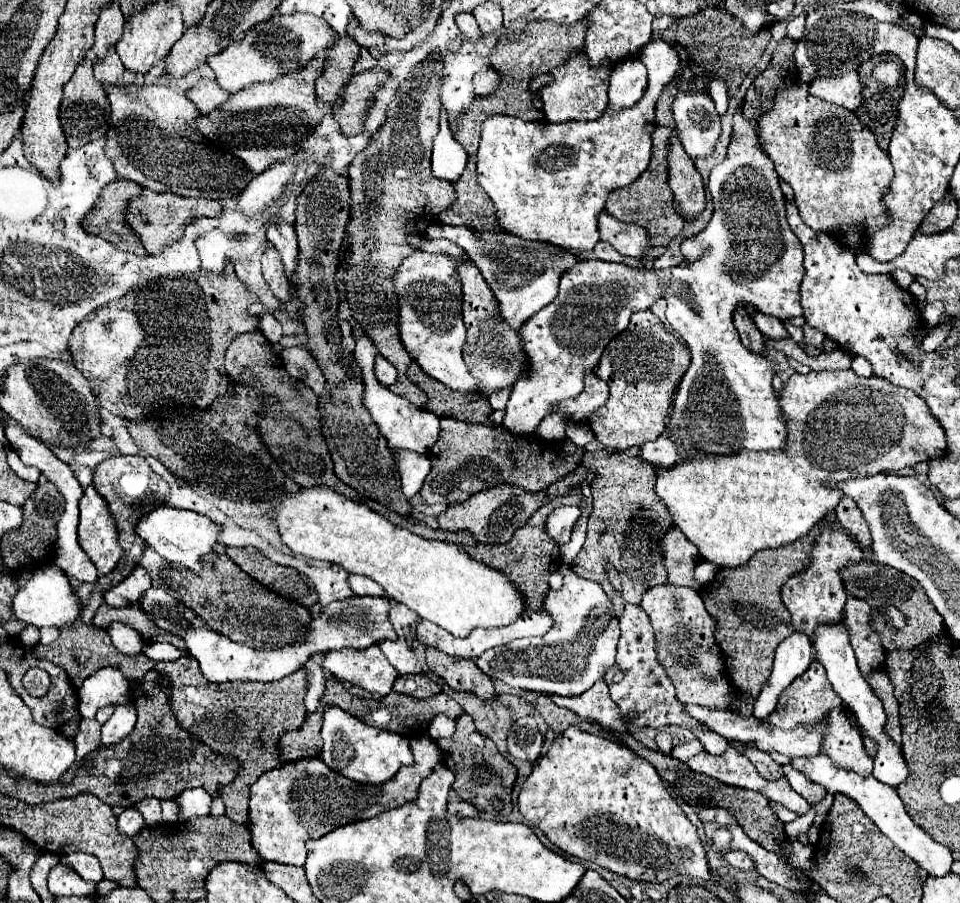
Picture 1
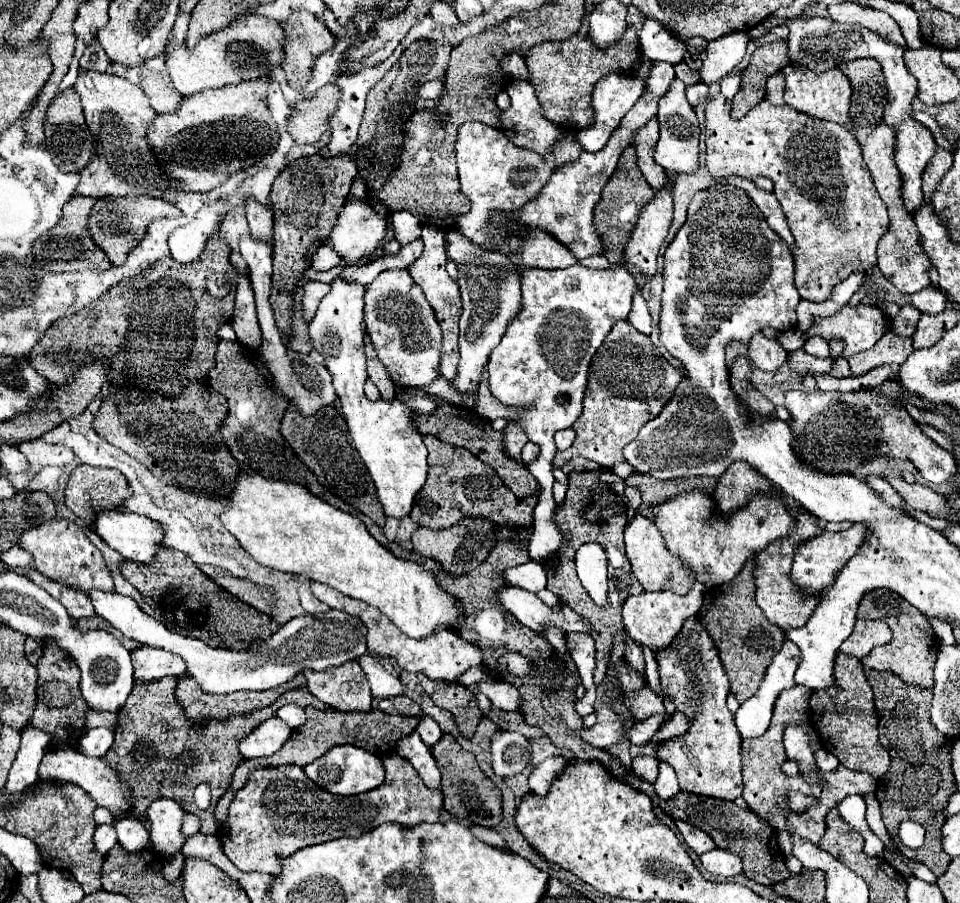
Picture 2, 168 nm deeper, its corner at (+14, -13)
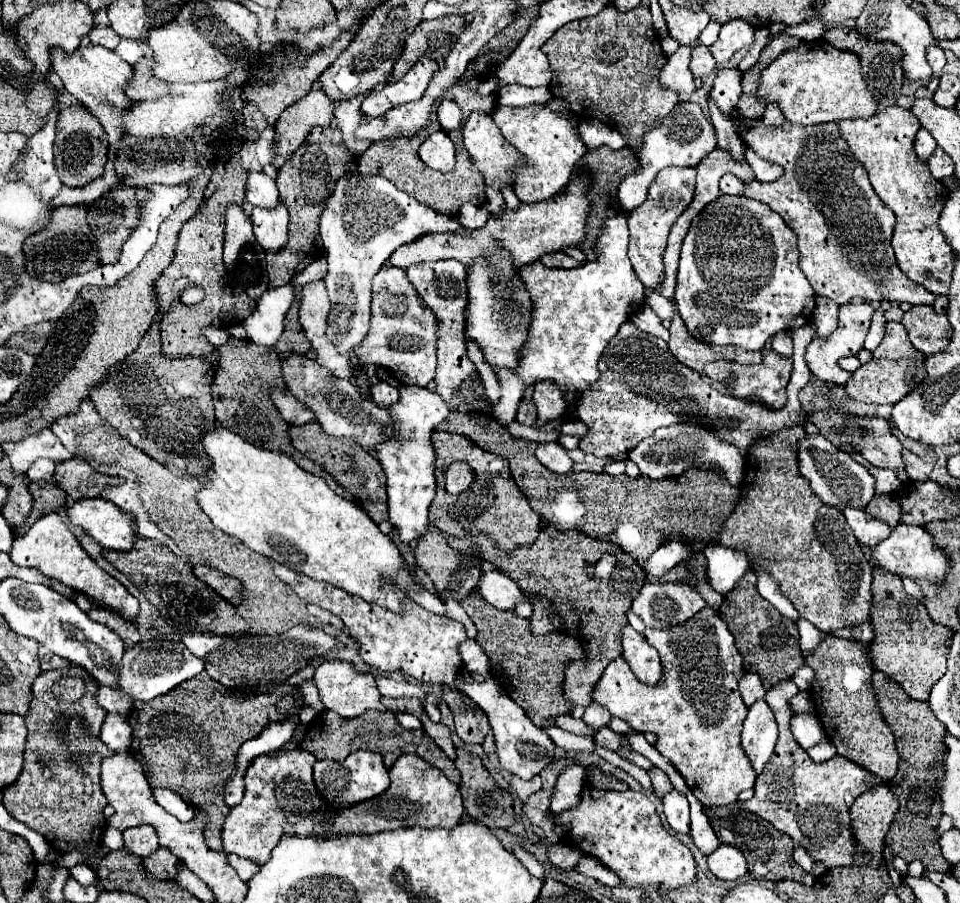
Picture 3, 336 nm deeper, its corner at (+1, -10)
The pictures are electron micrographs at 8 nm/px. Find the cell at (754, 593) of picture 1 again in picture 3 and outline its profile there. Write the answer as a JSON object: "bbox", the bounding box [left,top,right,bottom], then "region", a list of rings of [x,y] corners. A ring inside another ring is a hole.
{"bbox":[720,571,804,689],"region":[[[748,571],[734,589],[724,595],[724,603],[720,607],[720,617],[726,621],[728,631],[736,639],[736,647],[744,657],[744,669],[750,673],[758,673],[762,685],[766,689],[776,683],[790,679],[796,669],[804,665],[802,651],[798,645],[798,629],[796,623],[788,617],[782,617],[756,589],[756,573]]]}

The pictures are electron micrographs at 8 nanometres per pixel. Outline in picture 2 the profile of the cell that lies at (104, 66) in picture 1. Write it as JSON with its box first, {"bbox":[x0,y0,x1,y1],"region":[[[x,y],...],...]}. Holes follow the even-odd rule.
{"bbox":[79,42,109,72],"region":[[[93,42],[93,44],[87,46],[87,50],[85,50],[85,54],[81,56],[79,64],[81,64],[81,68],[85,68],[85,70],[95,70],[95,72],[101,70],[101,72],[105,72],[107,66],[109,66],[109,58],[107,58],[105,50],[101,48],[101,44]]]}

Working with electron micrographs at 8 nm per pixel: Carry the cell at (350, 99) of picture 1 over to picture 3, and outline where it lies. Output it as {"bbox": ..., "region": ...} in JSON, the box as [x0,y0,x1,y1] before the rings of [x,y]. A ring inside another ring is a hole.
{"bbox":[274,89,334,161],"region":[[[312,89],[306,97],[290,105],[284,111],[284,117],[280,115],[274,125],[276,141],[280,141],[286,157],[284,161],[288,161],[294,149],[302,145],[312,127],[316,125],[328,127],[332,115],[334,115],[334,101],[330,101],[320,89],[318,91]]]}

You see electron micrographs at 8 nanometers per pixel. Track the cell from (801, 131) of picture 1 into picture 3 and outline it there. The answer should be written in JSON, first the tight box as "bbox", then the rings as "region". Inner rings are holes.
{"bbox":[710,67,934,305],"region":[[[736,67],[718,71],[710,95],[718,107],[730,115],[744,145],[758,157],[784,167],[784,175],[778,181],[752,181],[746,197],[770,205],[770,209],[796,231],[800,269],[816,293],[838,305],[850,299],[898,301],[910,305],[934,303],[934,293],[922,289],[922,285],[910,281],[898,269],[890,245],[896,217],[874,193],[868,173],[848,151],[836,123],[802,127],[788,121],[782,127],[766,127],[762,121],[742,119],[742,115],[736,113],[736,101],[742,95],[741,72]]]}

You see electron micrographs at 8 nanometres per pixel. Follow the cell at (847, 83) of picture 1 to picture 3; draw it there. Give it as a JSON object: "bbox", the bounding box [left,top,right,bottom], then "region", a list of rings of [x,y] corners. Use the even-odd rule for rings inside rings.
{"bbox":[756,39,876,125],"region":[[[824,39],[802,41],[796,49],[776,57],[760,73],[756,97],[766,105],[774,103],[790,123],[798,125],[818,125],[852,117],[868,119],[876,113],[876,99],[860,73],[860,59],[850,51],[836,49]]]}

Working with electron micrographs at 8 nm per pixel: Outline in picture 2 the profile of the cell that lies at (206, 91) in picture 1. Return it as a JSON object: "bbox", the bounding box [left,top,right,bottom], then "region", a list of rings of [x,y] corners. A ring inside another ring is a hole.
{"bbox":[141,72,185,114],"region":[[[147,72],[141,82],[141,88],[159,114],[177,110],[177,104],[185,98],[173,88],[173,84],[169,84],[169,76],[161,72]]]}

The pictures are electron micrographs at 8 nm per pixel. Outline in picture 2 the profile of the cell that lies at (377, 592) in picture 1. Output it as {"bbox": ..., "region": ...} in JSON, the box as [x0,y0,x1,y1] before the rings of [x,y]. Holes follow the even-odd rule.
{"bbox":[311,582,481,682],"region":[[[311,582],[311,590],[313,594],[329,604],[331,608],[337,608],[337,610],[343,610],[347,614],[353,614],[353,616],[359,616],[363,620],[363,624],[367,626],[369,634],[367,634],[367,648],[371,652],[375,652],[377,656],[393,656],[397,658],[397,664],[403,668],[403,670],[409,670],[409,672],[423,672],[425,676],[433,678],[433,680],[447,680],[447,682],[453,682],[457,680],[465,670],[469,670],[471,666],[479,666],[481,664],[481,648],[473,648],[473,644],[465,644],[465,640],[461,640],[455,632],[451,630],[445,630],[445,628],[437,628],[437,632],[429,638],[423,638],[423,640],[415,640],[415,638],[409,638],[405,636],[393,622],[387,620],[385,614],[377,612],[377,608],[361,602],[361,600],[353,600],[329,586],[323,586],[319,582]]]}

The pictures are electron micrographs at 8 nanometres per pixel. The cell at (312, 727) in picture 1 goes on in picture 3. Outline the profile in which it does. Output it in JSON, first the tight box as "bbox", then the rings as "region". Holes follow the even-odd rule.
{"bbox":[302,711,460,785],"region":[[[324,711],[324,713],[320,713],[308,725],[308,739],[304,741],[302,747],[308,749],[308,751],[312,751],[316,755],[316,759],[346,759],[350,753],[354,753],[358,749],[374,751],[374,753],[380,753],[382,755],[386,769],[390,769],[400,755],[416,753],[416,755],[424,757],[426,761],[430,761],[434,767],[438,767],[452,783],[460,785],[460,773],[458,773],[458,769],[438,749],[438,745],[422,729],[414,729],[414,731],[402,729],[396,723],[394,713],[390,713],[390,711],[384,711],[384,713],[382,711],[368,711],[368,713],[364,713],[360,717],[354,717],[354,719],[340,717],[334,711]]]}

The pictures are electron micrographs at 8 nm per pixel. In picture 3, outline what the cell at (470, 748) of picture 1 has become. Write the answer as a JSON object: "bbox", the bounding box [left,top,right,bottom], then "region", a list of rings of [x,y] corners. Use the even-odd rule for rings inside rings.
{"bbox":[454,749,514,829],"region":[[[458,749],[458,757],[456,757],[454,763],[456,763],[456,769],[458,769],[460,775],[462,775],[460,793],[462,793],[462,801],[464,801],[466,813],[468,813],[474,821],[478,821],[478,823],[482,823],[482,825],[486,825],[486,827],[490,827],[490,829],[496,829],[496,827],[508,829],[508,827],[514,823],[512,797],[510,797],[504,789],[500,789],[500,787],[494,783],[492,775],[484,769],[480,757]]]}

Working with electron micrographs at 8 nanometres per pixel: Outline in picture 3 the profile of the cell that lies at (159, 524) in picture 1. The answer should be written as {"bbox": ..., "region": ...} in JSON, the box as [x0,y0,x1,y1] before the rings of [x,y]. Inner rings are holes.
{"bbox":[66,499,136,551],"region":[[[78,499],[72,505],[68,501],[66,515],[104,549],[124,551],[136,539],[134,517],[106,499]]]}

